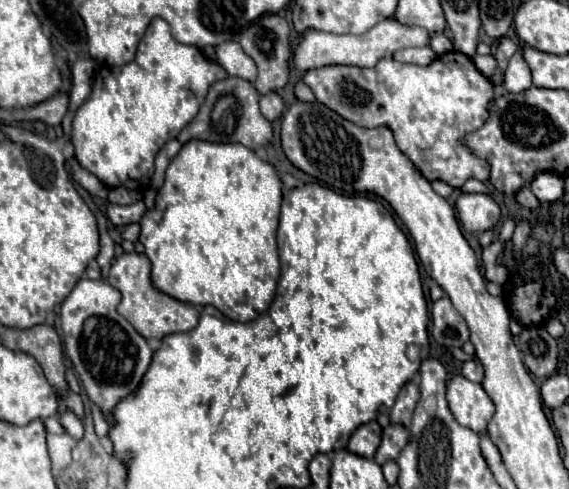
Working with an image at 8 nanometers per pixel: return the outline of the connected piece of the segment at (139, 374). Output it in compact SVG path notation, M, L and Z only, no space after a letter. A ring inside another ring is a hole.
M81 277L59 309L65 353L71 359L87 397L101 409L109 427L115 425L115 405L139 389L153 357L147 341L117 313L119 301L121 293L103 279L93 281Z

